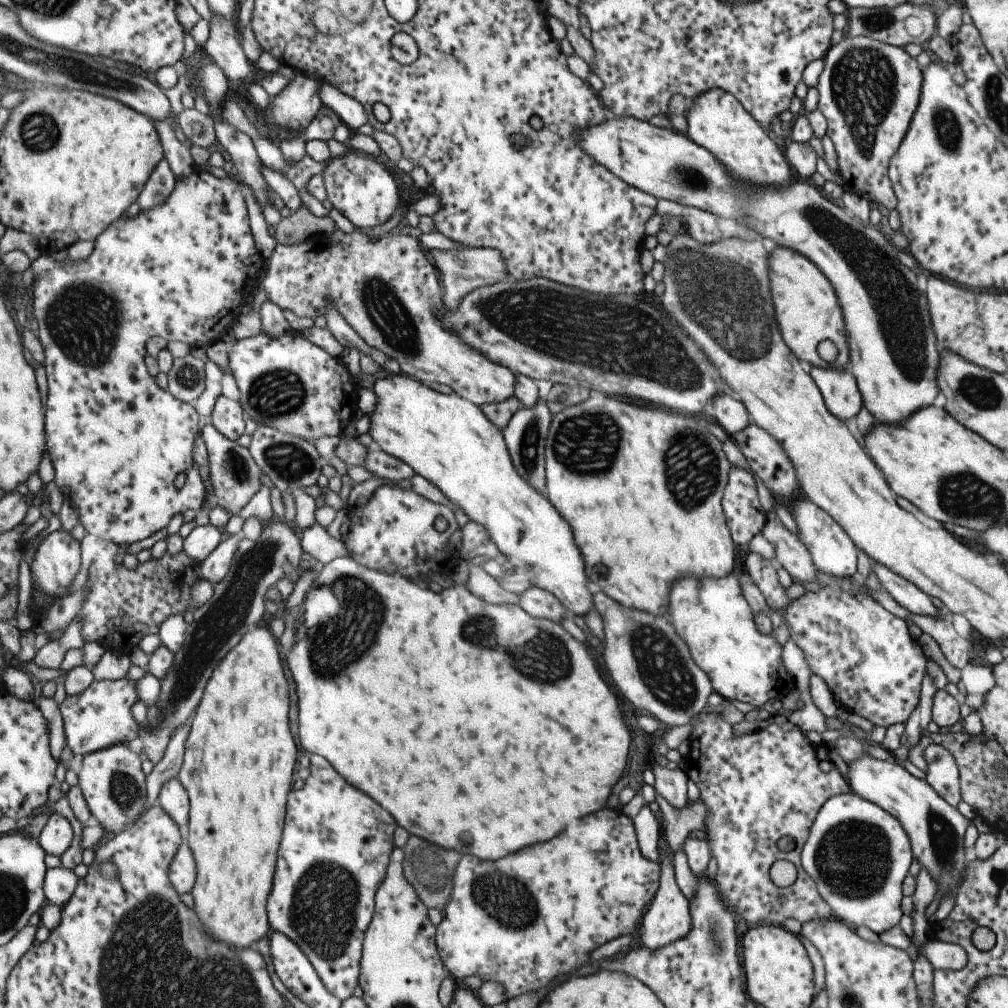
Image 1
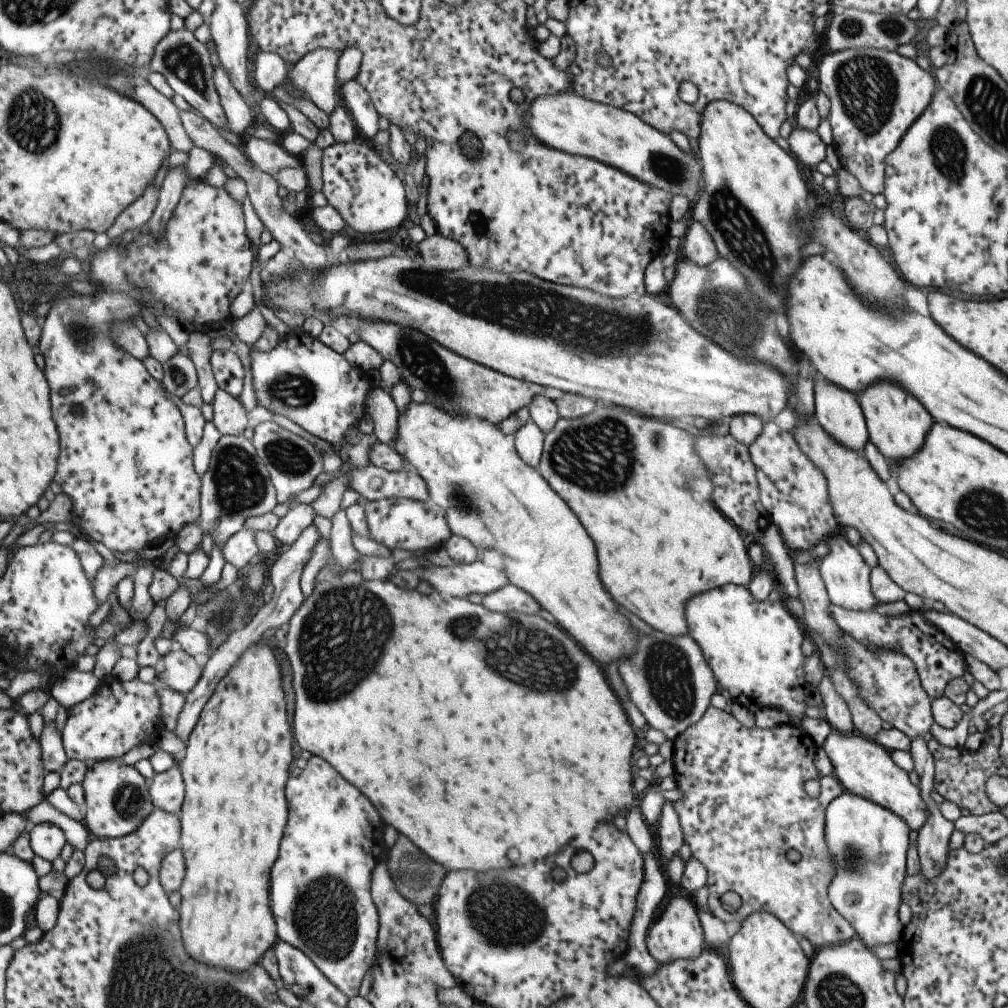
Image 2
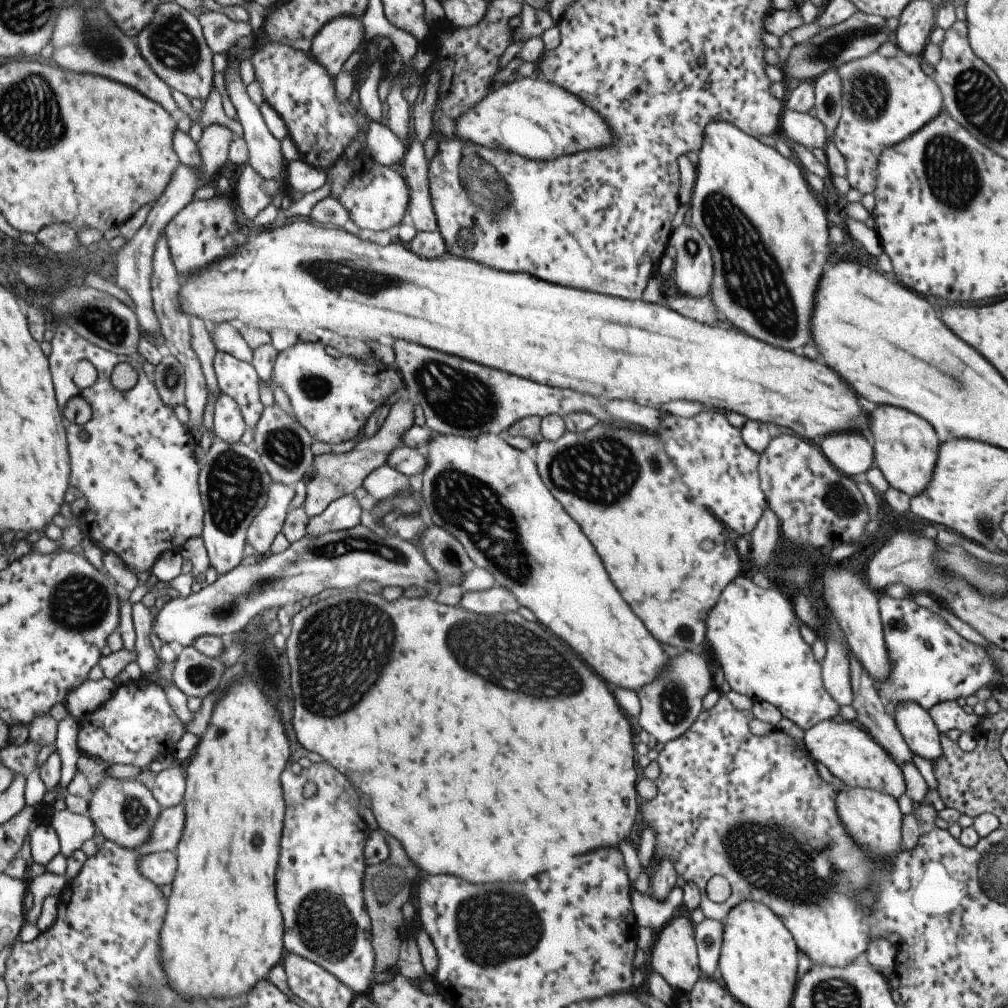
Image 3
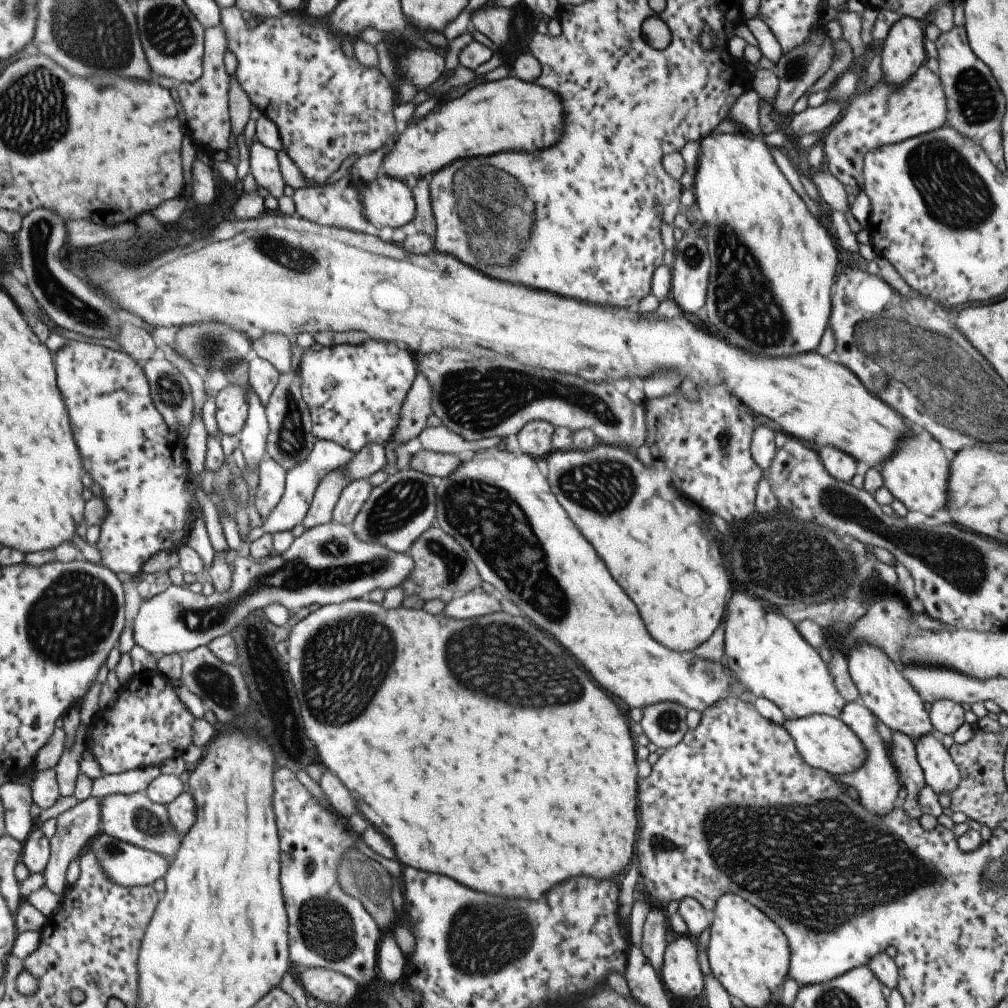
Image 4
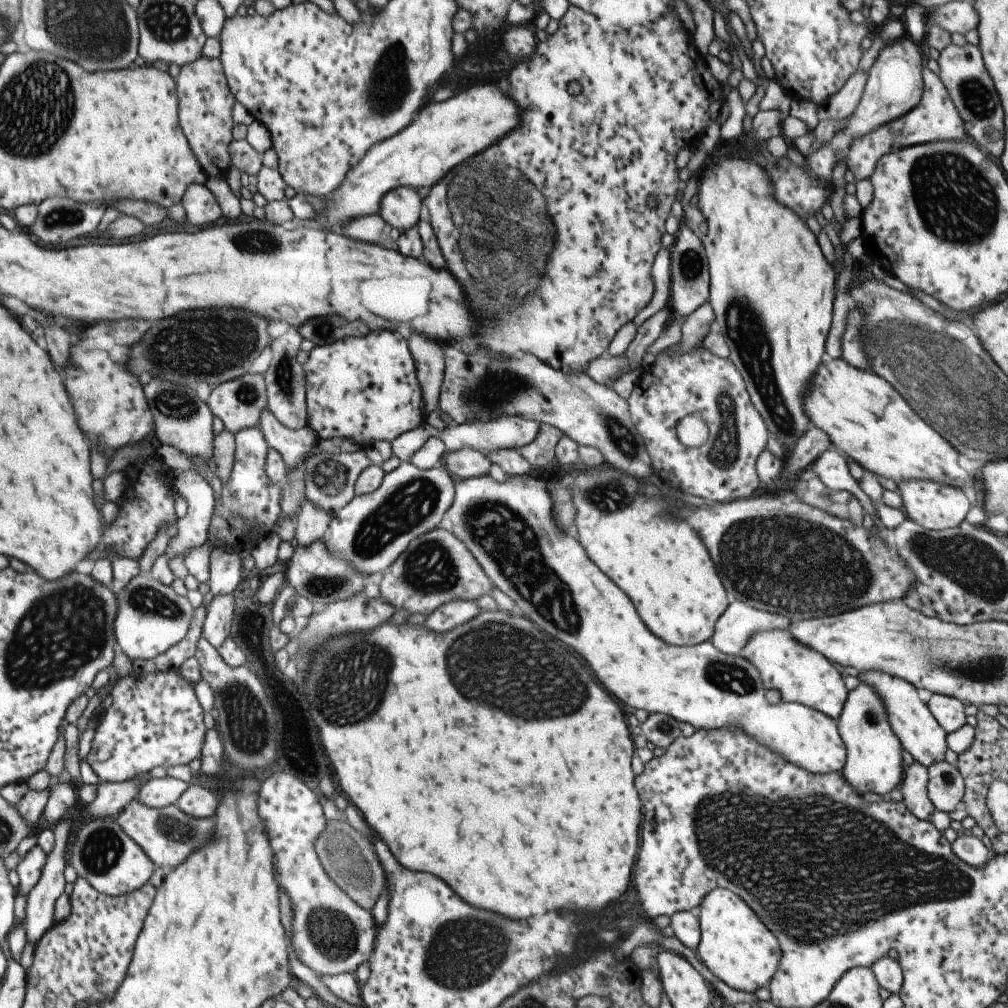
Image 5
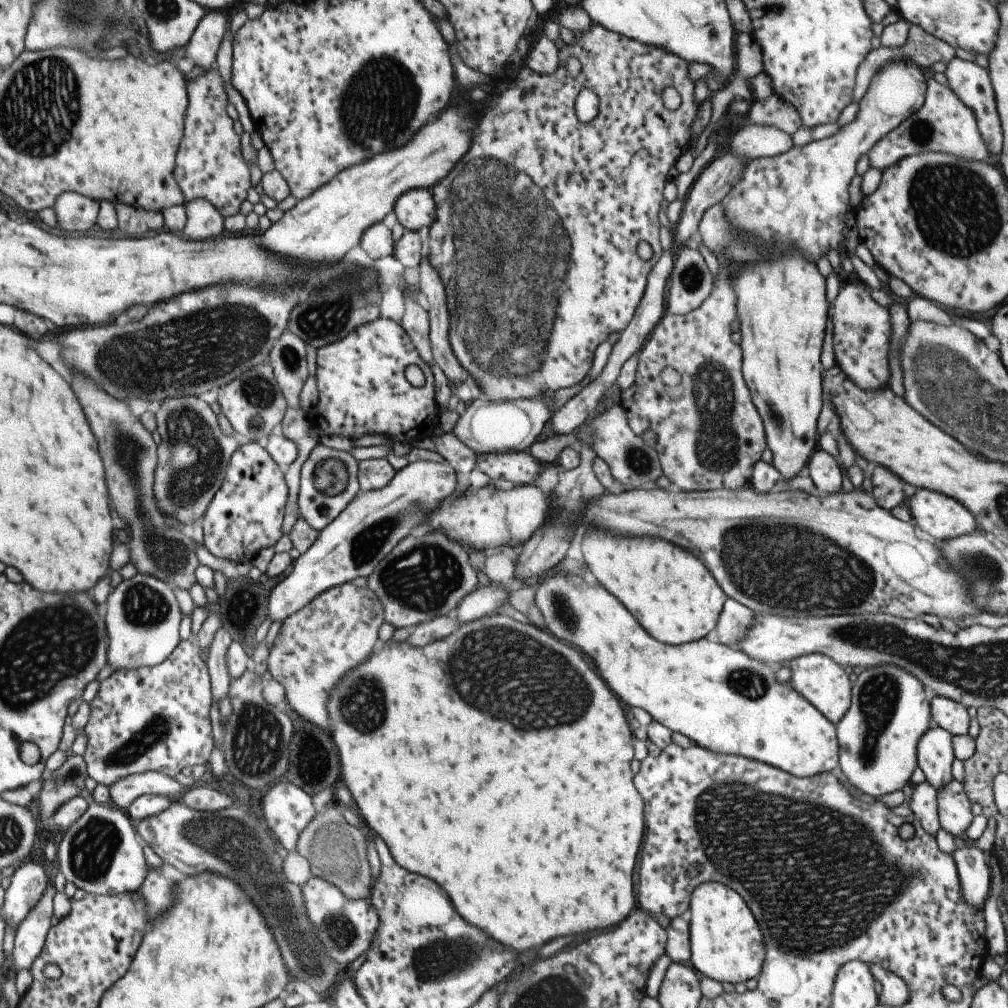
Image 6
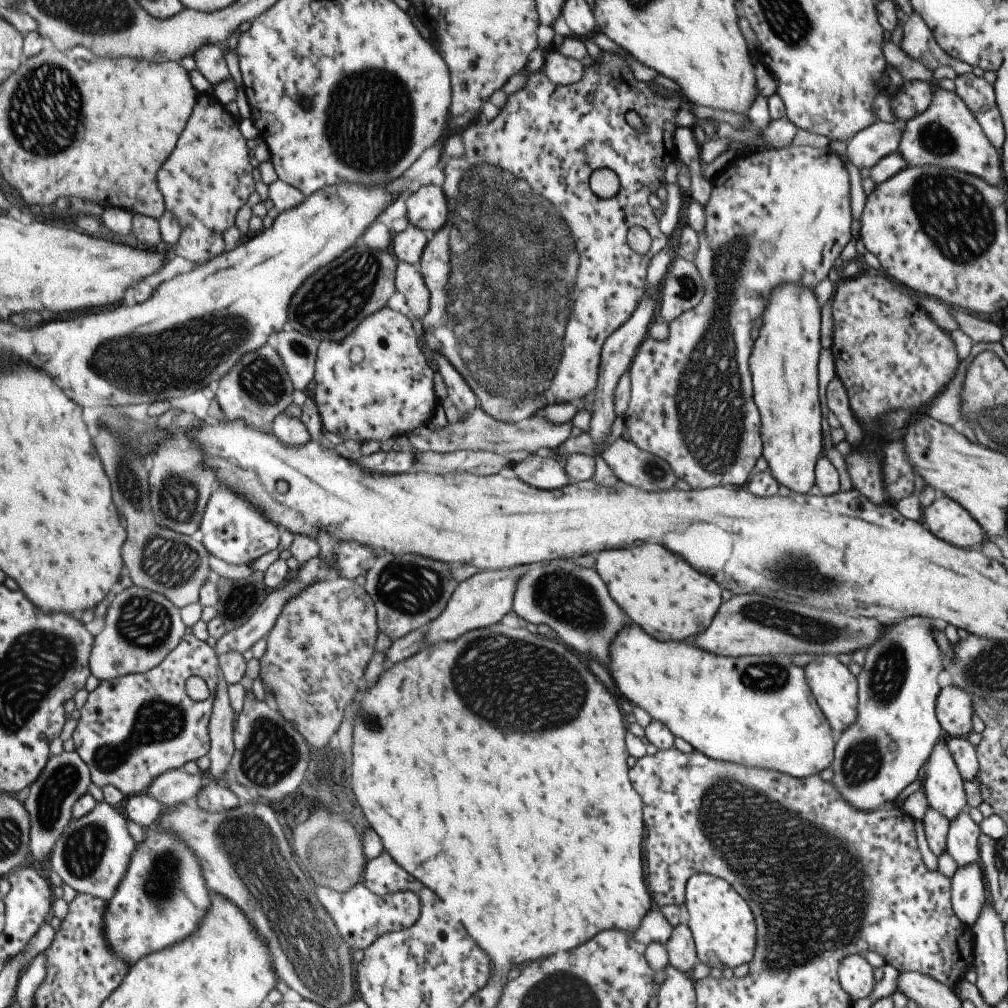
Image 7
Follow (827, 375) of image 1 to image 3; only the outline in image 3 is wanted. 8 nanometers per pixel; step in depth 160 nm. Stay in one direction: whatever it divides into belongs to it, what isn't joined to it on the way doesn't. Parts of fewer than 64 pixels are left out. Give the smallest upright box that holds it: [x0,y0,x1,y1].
[817,431,873,477]

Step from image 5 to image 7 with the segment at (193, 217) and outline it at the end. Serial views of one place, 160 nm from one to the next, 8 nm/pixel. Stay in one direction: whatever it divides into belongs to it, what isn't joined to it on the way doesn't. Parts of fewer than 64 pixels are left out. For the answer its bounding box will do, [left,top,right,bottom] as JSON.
[169,223,223,262]

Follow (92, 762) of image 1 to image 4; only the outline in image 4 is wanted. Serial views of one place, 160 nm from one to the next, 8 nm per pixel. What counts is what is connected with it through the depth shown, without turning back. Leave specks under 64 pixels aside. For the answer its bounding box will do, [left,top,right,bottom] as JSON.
[100,792,179,863]

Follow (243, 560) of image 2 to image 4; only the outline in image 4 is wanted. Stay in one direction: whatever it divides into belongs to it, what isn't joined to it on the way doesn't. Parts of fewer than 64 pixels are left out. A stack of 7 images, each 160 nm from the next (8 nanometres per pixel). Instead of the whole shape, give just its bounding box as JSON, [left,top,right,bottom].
[254,458,285,522]

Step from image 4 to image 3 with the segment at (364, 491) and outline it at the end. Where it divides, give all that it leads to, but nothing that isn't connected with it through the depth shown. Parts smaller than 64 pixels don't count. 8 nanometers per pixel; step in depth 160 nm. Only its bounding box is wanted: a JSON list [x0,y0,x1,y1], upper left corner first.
[305,494,361,537]

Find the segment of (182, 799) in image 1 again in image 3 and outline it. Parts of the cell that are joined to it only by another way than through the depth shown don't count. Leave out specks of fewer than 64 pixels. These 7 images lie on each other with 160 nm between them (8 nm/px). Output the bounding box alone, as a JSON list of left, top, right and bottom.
[150,764,185,809]

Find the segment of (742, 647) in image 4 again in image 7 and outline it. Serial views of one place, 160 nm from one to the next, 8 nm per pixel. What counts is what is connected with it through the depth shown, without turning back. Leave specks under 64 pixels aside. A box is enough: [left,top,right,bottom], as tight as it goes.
[804,655,856,733]

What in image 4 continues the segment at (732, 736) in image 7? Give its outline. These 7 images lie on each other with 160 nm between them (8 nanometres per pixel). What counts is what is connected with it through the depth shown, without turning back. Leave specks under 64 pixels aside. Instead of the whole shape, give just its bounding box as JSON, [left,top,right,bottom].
[433,447,868,774]

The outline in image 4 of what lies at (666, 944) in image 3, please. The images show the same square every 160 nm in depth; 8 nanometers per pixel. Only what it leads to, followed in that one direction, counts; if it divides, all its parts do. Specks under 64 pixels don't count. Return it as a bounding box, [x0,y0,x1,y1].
[657,933,703,1005]

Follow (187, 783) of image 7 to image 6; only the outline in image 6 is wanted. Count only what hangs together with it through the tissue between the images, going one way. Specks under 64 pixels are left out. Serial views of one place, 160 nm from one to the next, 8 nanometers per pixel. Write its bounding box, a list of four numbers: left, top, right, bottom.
[108,771,185,811]

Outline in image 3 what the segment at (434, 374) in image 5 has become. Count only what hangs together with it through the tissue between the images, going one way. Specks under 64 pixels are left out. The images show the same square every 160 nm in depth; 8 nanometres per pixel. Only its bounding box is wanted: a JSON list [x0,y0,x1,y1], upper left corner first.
[302,386,413,517]

